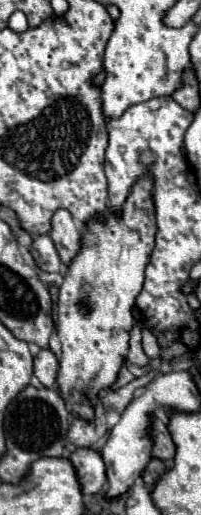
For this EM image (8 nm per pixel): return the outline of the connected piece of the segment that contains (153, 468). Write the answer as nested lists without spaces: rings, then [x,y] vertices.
[[[151,459],[151,463],[149,463],[149,465],[145,467],[145,471],[143,471],[143,481],[151,487],[151,485],[155,485],[155,481],[157,481],[165,471],[167,471],[167,467],[165,467],[163,461]]]

